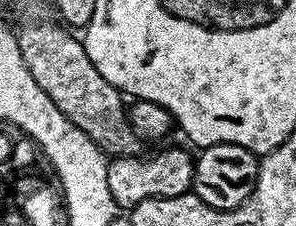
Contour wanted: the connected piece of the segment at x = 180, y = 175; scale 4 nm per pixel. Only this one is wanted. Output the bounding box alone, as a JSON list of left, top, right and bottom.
[107,147,195,209]

